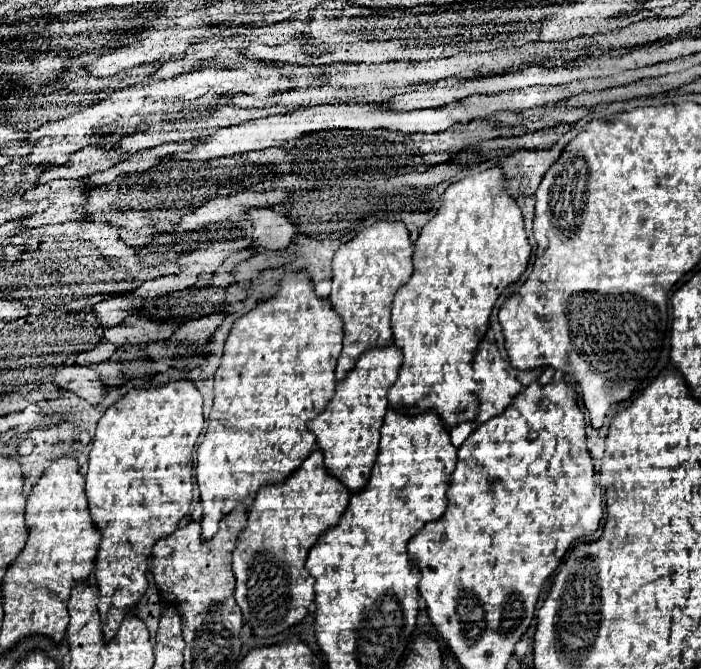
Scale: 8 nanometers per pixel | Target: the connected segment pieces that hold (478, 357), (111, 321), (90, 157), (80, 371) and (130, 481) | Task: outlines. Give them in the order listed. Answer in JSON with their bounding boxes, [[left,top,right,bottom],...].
[[468,337,522,425],[96,297,142,327],[38,148,130,183],[54,365,104,405],[86,379,202,639]]

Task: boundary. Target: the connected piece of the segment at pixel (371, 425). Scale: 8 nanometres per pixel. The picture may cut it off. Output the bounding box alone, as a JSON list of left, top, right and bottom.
[312,345,402,491]

